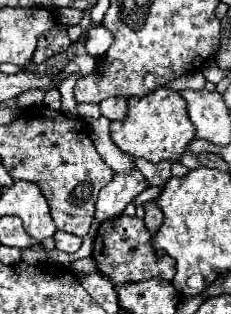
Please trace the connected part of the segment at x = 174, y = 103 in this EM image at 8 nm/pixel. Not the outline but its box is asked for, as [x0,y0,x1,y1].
[110,88,194,164]

